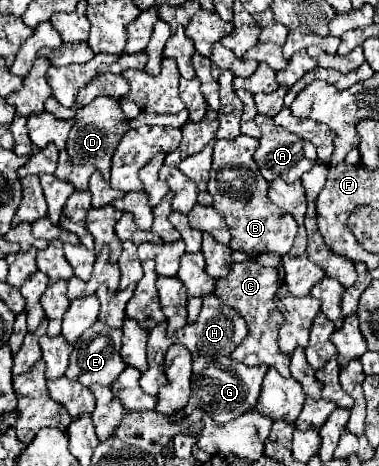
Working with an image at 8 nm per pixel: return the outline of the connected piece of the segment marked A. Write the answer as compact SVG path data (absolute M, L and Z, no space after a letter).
M258 113L254 121L262 131L260 147L254 153L254 161L258 163L260 173L266 181L282 177L286 183L294 183L302 177L302 173L310 171L312 165L316 165L316 147L312 147L312 143L308 143L306 139L300 139L298 135L292 135L290 131L274 125L272 117L266 117L266 115Z

